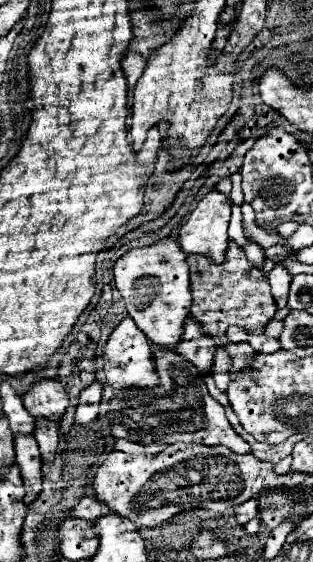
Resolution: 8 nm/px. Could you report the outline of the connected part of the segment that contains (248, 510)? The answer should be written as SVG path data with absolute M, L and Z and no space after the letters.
M250 499L248 503L242 503L240 507L234 509L234 517L240 525L246 525L250 519L254 519L258 513L258 503L254 499Z

